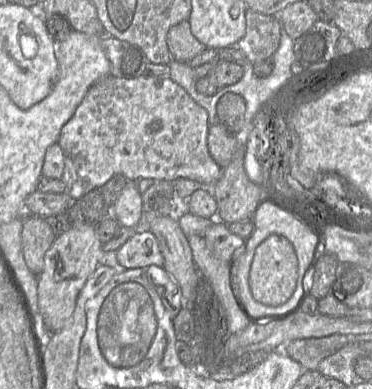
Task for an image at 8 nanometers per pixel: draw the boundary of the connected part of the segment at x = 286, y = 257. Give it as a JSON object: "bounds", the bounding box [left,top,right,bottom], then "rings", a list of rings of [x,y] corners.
{"bounds":[249,234,298,307],"rings":[[[271,234],[255,250],[249,273],[253,299],[265,306],[277,307],[293,295],[298,281],[298,259],[292,243],[284,236]]]}

